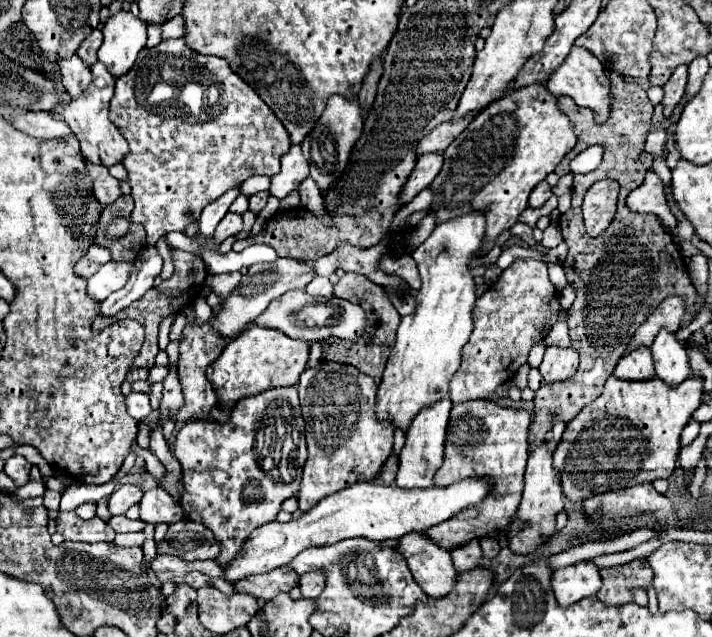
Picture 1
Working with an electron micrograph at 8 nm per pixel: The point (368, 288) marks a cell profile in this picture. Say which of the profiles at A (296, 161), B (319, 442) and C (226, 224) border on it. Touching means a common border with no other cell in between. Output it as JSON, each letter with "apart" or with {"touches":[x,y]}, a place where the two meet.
{"A":"apart","B":{"touches":[354,366]},"C":"apart"}

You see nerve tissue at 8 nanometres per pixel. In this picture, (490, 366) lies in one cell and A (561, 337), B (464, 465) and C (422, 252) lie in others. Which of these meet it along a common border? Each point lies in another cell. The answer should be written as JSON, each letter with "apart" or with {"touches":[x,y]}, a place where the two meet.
{"A":{"touches":[552,327]},"B":{"touches":[470,400]},"C":{"touches":[463,346]}}

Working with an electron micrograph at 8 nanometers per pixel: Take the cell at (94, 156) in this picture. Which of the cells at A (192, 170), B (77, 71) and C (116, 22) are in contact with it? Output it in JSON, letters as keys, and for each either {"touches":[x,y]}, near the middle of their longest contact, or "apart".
{"A":{"touches":[115,124]},"B":{"touches":[87,86]},"C":{"touches":[106,68]}}

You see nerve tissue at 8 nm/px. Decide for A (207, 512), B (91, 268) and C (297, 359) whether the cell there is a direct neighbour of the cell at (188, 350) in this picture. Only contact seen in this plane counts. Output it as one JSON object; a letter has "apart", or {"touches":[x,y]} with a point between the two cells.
{"A":{"touches":[195,417]},"B":"apart","C":{"touches":[218,355]}}

